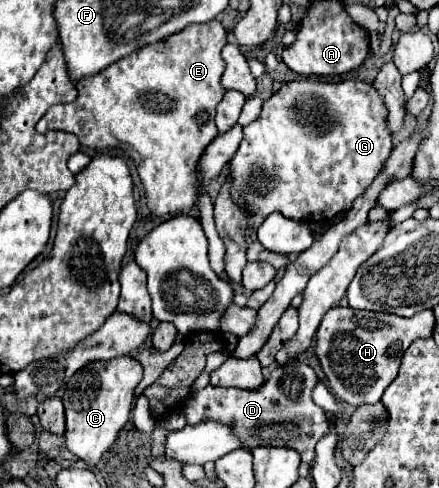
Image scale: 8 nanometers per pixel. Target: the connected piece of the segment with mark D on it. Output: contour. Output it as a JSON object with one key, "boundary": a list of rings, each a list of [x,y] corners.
{"boundary":[[[300,361],[278,365],[258,389],[224,389],[208,385],[198,393],[188,395],[184,401],[184,417],[188,425],[202,421],[226,423],[246,449],[254,447],[290,447],[302,455],[304,463],[314,457],[314,445],[326,435],[326,413],[314,405],[312,389],[318,383],[316,373]]]}

